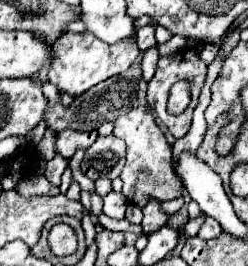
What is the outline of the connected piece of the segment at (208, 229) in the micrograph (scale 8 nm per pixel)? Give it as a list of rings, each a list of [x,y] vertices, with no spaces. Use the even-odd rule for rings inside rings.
[[[206,218],[206,222],[204,222],[204,226],[200,228],[198,236],[200,236],[202,240],[210,240],[210,238],[216,238],[220,232],[222,232],[220,224],[218,224],[214,218]]]

